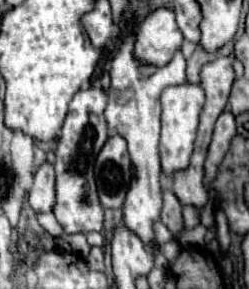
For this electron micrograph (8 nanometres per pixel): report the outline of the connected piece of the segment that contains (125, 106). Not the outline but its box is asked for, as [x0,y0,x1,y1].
[106,35,186,243]

